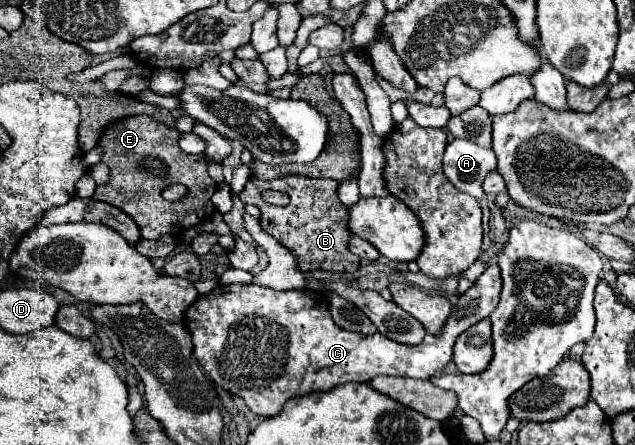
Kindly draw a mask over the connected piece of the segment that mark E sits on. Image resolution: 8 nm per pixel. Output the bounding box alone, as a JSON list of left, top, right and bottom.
[94,115,216,239]

